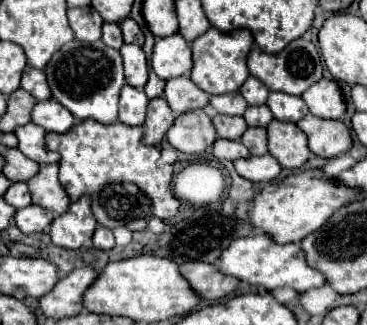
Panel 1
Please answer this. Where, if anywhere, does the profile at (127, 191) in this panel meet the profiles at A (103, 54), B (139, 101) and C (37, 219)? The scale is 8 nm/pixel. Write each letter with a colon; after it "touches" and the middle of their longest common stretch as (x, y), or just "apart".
A: touches (97, 120)
B: touches (129, 124)
C: apart

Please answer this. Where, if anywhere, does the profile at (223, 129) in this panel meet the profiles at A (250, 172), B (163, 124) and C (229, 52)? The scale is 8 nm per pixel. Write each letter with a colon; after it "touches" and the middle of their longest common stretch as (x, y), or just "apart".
A: apart
B: apart
C: apart

